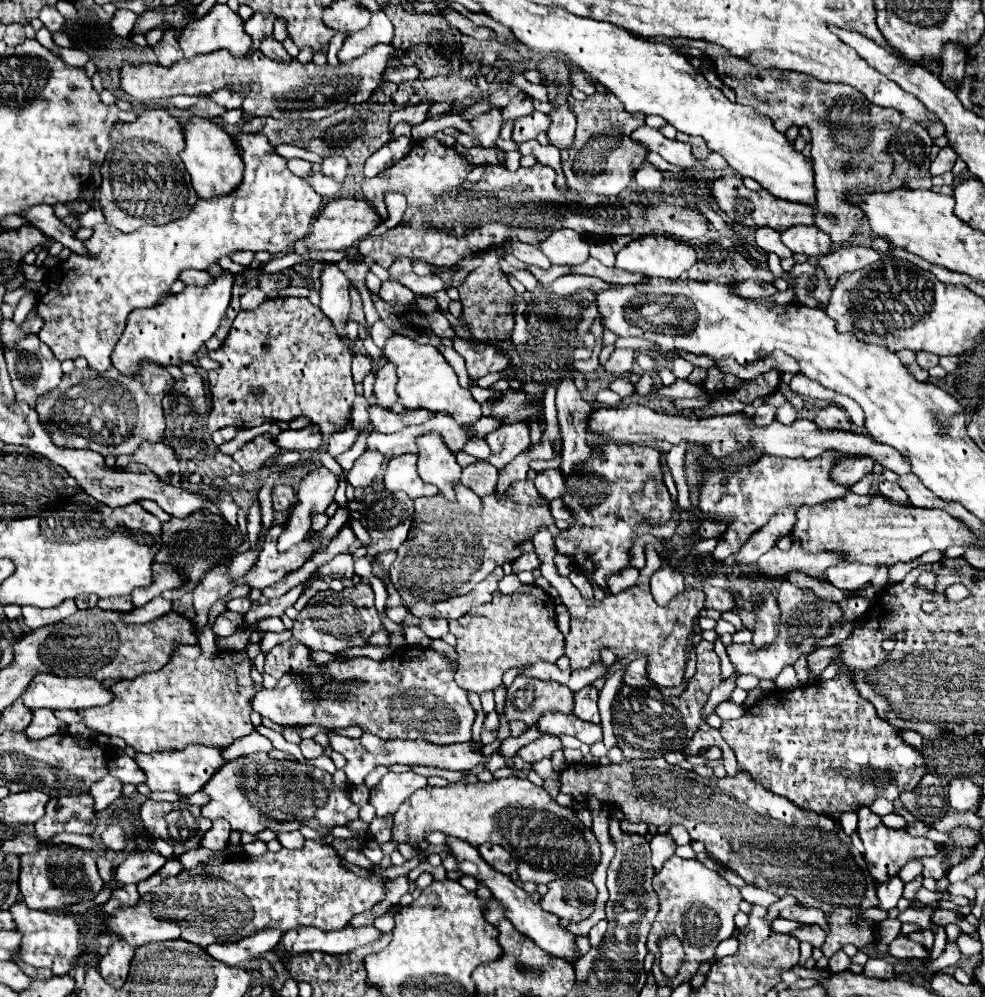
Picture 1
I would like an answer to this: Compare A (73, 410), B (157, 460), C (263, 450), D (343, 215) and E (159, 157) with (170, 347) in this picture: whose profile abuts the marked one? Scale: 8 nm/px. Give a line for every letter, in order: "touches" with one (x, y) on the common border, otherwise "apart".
A: touches (139, 369)
B: apart
C: apart
D: apart
E: apart

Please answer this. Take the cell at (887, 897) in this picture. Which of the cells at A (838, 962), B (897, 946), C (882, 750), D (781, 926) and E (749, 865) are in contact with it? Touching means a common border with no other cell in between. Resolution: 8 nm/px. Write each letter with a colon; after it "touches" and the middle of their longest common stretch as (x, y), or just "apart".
A: apart
B: apart
C: apart
D: apart
E: touches (877, 895)

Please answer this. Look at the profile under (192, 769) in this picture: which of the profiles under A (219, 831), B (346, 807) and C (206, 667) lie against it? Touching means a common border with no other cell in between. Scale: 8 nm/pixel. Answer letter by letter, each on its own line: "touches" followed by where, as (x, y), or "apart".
A: apart
B: touches (213, 775)
C: touches (181, 748)

